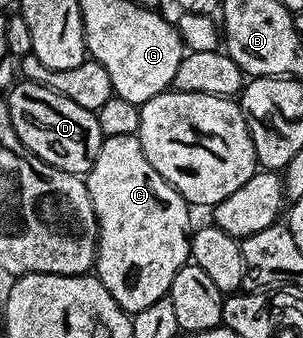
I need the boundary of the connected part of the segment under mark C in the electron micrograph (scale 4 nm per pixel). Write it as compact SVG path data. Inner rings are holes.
M117 134L106 137L85 179L99 223L99 250L95 253L94 275L99 277L105 290L113 294L117 306L121 306L124 312L134 314L145 310L145 306L153 306L153 302L168 295L173 278L188 263L191 255L189 233L193 228L192 209L180 192L168 180L161 178L153 166L149 166L149 158L145 158L145 150L141 150L138 135Z

